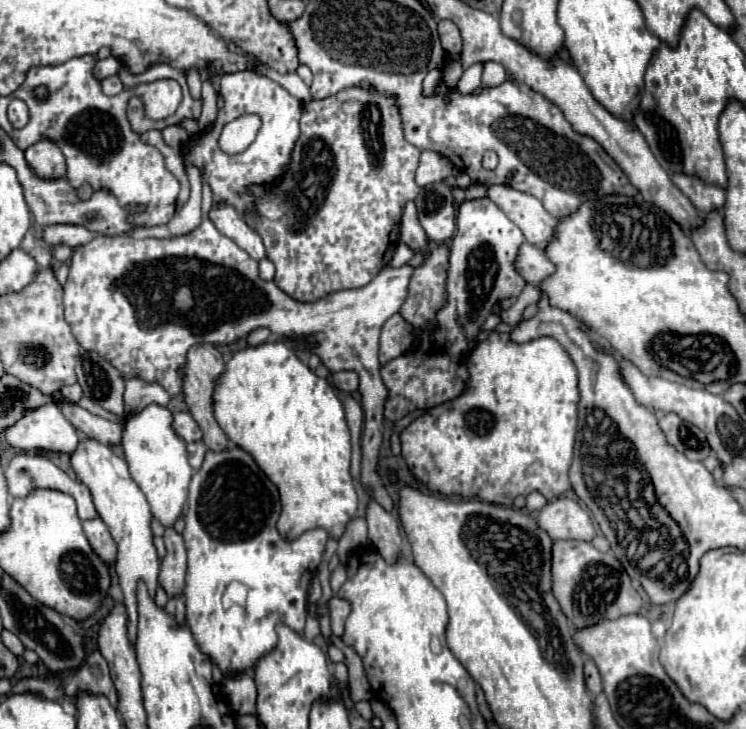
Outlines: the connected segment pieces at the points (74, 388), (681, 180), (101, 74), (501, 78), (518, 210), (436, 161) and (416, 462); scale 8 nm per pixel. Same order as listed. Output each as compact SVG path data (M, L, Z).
M78 383L62 387L62 389L60 389L60 393L62 393L62 397L64 397L66 401L70 401L70 403L78 403L78 401L80 401L80 397L82 397L82 389L78 387Z
M674 175L672 183L698 207L702 215L708 215L710 211L720 211L726 203L724 189L716 185L708 185L698 177L690 175Z
M112 55L112 57L108 57L108 59L98 61L94 73L98 75L98 79L106 79L106 77L110 77L110 75L116 75L120 69L122 69L122 61Z
M484 63L484 73L482 73L482 85L478 87L478 93L482 89L488 89L488 87L498 87L506 81L506 69L500 65L500 63Z
M490 185L486 191L488 199L492 199L506 213L506 217L520 227L528 243L544 249L554 237L554 227L558 221L534 195L518 191L510 185Z
M422 151L420 165L416 171L416 183L420 187L450 179L456 175L458 175L458 171L452 167L452 163L444 155L438 155L436 151Z
M492 333L486 341L478 343L472 349L466 365L468 365L468 381L466 381L466 389L460 393L460 397L456 397L452 401L446 401L446 403L426 411L420 419L412 421L400 435L402 437L402 457L408 465L408 469L412 471L412 475L416 479L420 479L422 483L426 483L426 487L430 491L438 491L442 495L478 497L482 501L488 501L488 503L494 503L494 505L504 505L504 507L510 507L516 495L528 495L530 491L540 491L548 501L556 499L562 493L566 493L570 489L568 469L570 469L570 463L572 463L574 435L578 431L580 393L578 393L576 367L574 367L572 359L568 357L568 353L564 351L564 347L554 337L538 337L538 339L532 339L528 343L514 343L508 333Z

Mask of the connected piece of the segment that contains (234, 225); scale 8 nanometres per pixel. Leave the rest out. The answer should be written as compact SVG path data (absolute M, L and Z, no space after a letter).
M216 205L210 211L210 219L218 227L220 233L230 237L252 259L260 261L260 259L266 257L262 237L256 233L254 227L246 225L246 221L240 217L240 213L234 207L230 207L230 205Z

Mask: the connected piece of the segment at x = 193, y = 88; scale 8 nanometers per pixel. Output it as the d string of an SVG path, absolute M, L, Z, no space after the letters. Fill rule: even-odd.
M188 69L186 77L188 77L190 93L192 93L192 95L200 95L200 85L202 85L202 79L200 79L200 71L198 71L198 69Z

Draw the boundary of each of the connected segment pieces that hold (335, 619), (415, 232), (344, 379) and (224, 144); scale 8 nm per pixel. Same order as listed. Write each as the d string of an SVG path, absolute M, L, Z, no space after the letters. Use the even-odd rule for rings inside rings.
M332 595L330 601L328 601L328 611L330 611L330 625L332 625L332 633L336 637L342 635L344 631L344 621L350 613L350 601L348 599L342 599L338 595Z
M408 201L402 209L402 221L400 221L400 243L408 245L414 253L422 253L428 245L426 233L422 231L418 219L416 219L416 207L412 201Z
M340 371L340 373L334 373L332 379L334 379L334 385L336 385L338 389L346 391L346 393L356 391L359 386L358 375L356 375L354 371Z
M244 113L223 128L218 140L220 148L230 155L243 152L256 139L260 125L262 121L258 115Z

